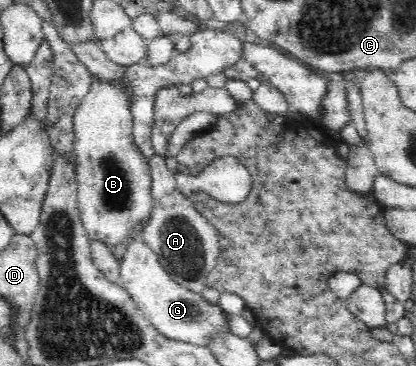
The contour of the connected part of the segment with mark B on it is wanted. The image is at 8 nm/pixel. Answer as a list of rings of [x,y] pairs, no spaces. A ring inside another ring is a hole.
[[[118,77],[118,79],[96,79],[92,81],[92,85],[88,93],[84,96],[84,99],[77,105],[76,111],[74,111],[72,125],[75,135],[74,151],[76,154],[75,171],[76,181],[78,184],[77,189],[77,209],[83,226],[87,229],[89,238],[91,240],[98,240],[104,242],[109,248],[118,245],[123,241],[130,240],[130,243],[136,238],[128,238],[134,225],[138,225],[140,221],[148,219],[152,211],[152,196],[151,196],[151,169],[144,157],[144,154],[138,149],[133,139],[133,115],[131,110],[131,87],[129,87],[129,79],[127,77]]]

